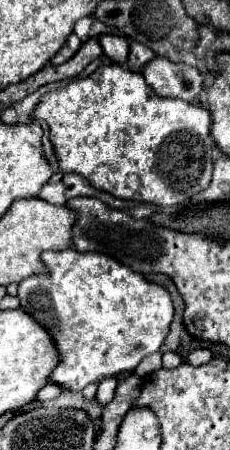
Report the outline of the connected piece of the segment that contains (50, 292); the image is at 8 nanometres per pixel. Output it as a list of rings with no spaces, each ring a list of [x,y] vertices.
[[[75,249],[45,251],[43,263],[47,263],[51,273],[23,279],[19,283],[19,301],[23,311],[47,329],[57,347],[59,363],[51,373],[51,383],[83,391],[89,383],[99,383],[103,377],[131,373],[143,357],[161,349],[175,315],[167,289],[145,281],[143,275],[99,253],[79,253]]]

